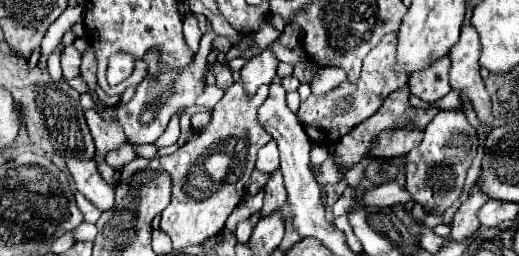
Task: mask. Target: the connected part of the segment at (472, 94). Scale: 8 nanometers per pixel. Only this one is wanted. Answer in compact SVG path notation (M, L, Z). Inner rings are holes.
M463 24L461 40L451 48L451 54L449 54L451 86L467 94L467 98L473 102L473 108L479 120L487 126L487 130L491 130L491 122L493 122L491 106L493 104L479 76L479 54L481 54L481 42L479 42L477 30L469 24Z

